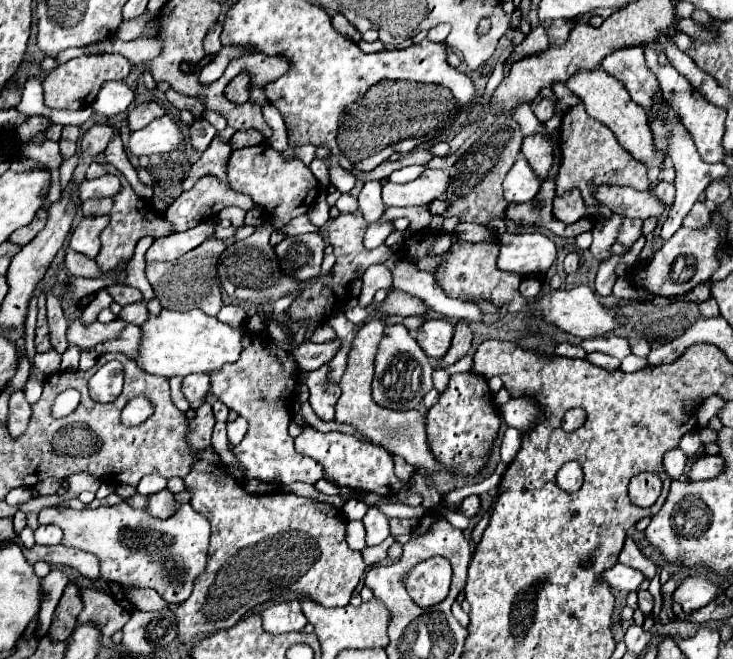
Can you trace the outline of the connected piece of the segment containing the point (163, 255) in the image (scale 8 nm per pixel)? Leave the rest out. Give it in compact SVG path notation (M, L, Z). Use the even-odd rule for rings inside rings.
M202 223L190 231L184 233L174 233L164 239L156 239L154 245L146 251L146 261L174 261L188 253L190 249L198 247L206 239L212 237L214 225L212 223Z

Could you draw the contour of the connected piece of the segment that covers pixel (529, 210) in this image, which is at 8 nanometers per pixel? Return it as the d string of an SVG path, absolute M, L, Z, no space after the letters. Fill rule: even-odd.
M546 179L542 183L542 189L538 191L538 195L528 201L528 203L516 203L516 205L508 205L508 219L516 221L518 225L524 227L546 227L548 231L552 231L558 237L578 237L584 231L592 231L592 227L596 225L596 221L592 217L584 217L572 225L566 225L558 219L554 219L552 215L552 199L556 195L555 179Z

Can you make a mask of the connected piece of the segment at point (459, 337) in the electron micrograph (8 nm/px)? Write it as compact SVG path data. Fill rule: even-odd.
M460 321L456 325L456 331L454 331L454 337L452 337L452 345L448 349L448 353L438 361L438 369L446 369L450 367L452 363L456 363L458 359L462 359L468 351L470 351L470 341L472 341L472 331L470 327L466 325L466 321Z

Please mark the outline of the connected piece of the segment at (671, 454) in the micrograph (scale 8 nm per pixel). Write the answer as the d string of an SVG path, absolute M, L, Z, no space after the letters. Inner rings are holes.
M678 447L666 451L666 455L664 455L664 469L666 469L666 473L672 479L678 479L684 473L684 467L686 467L686 455Z

